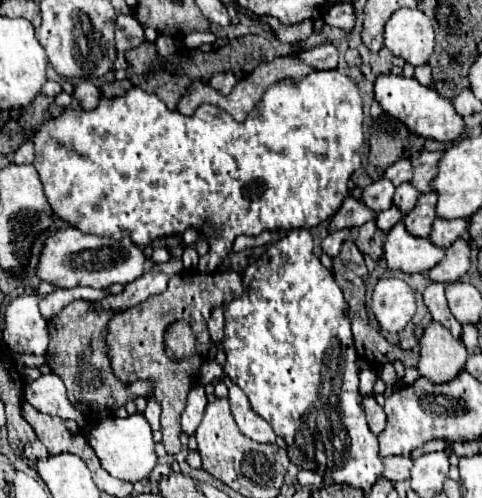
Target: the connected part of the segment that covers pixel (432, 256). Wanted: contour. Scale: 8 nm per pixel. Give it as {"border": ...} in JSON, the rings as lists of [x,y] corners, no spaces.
{"border":[[[402,222],[394,224],[392,230],[386,232],[384,254],[386,266],[398,272],[428,272],[444,258],[444,250],[434,246],[428,238],[410,236]]]}

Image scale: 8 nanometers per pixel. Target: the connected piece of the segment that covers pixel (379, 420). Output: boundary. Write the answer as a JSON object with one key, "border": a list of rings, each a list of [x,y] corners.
{"border":[[[362,396],[362,406],[364,406],[364,412],[366,412],[366,418],[368,418],[368,426],[374,434],[380,434],[386,426],[386,416],[384,416],[384,410],[382,406],[376,402],[374,396]]]}

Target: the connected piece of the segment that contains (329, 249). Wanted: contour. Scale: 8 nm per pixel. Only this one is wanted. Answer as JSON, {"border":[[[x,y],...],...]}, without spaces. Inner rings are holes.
{"border":[[[338,230],[338,232],[332,232],[332,234],[328,234],[324,240],[322,240],[322,250],[330,256],[330,258],[334,258],[338,252],[340,252],[340,246],[342,246],[342,242],[348,238],[348,230]]]}

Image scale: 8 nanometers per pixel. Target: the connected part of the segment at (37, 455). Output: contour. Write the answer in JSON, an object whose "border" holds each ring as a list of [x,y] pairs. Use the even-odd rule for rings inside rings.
{"border":[[[40,440],[28,444],[28,446],[24,448],[24,454],[26,454],[26,458],[28,458],[30,462],[36,462],[36,460],[40,460],[40,458],[48,458],[48,456],[50,456],[48,450],[46,450],[46,446],[44,446]]]}

